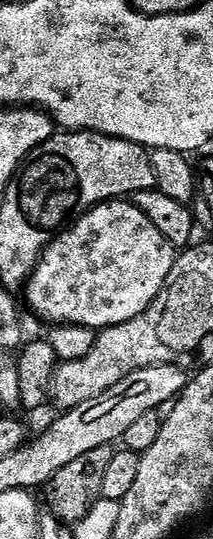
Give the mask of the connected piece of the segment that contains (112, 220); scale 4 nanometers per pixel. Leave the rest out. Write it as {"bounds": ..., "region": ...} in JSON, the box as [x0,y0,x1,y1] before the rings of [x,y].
{"bounds":[24,200,176,331],"region":[[[129,200],[104,201],[89,209],[76,224],[53,241],[42,253],[30,280],[26,282],[24,296],[30,309],[46,321],[59,325],[83,325],[95,331],[123,325],[140,315],[160,295],[168,275],[174,266],[176,250],[144,211],[137,209]]]}

